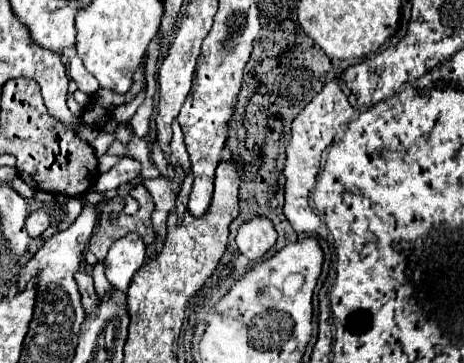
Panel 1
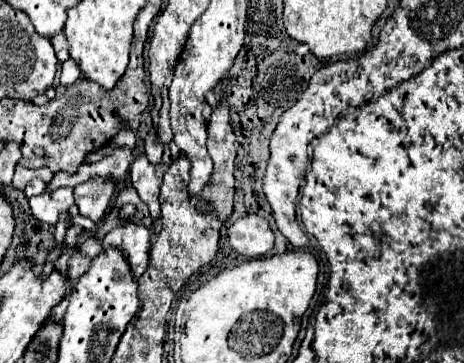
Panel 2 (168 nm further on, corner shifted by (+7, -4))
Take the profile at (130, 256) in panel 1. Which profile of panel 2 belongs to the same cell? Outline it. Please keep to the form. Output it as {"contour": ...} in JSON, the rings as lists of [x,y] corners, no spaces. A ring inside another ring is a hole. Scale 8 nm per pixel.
{"contour":[[[124,223],[122,227],[112,229],[104,241],[102,241],[104,249],[106,247],[120,247],[130,261],[132,267],[132,275],[140,277],[150,261],[150,229],[146,227],[138,227],[134,223]]]}

